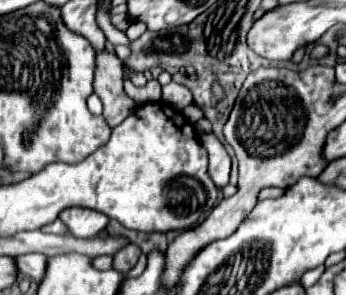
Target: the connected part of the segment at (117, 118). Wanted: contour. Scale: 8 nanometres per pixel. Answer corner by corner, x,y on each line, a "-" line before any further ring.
96,50
94,92
104,104
102,116
110,128
128,118
136,108
136,102
122,88
122,60
114,52

